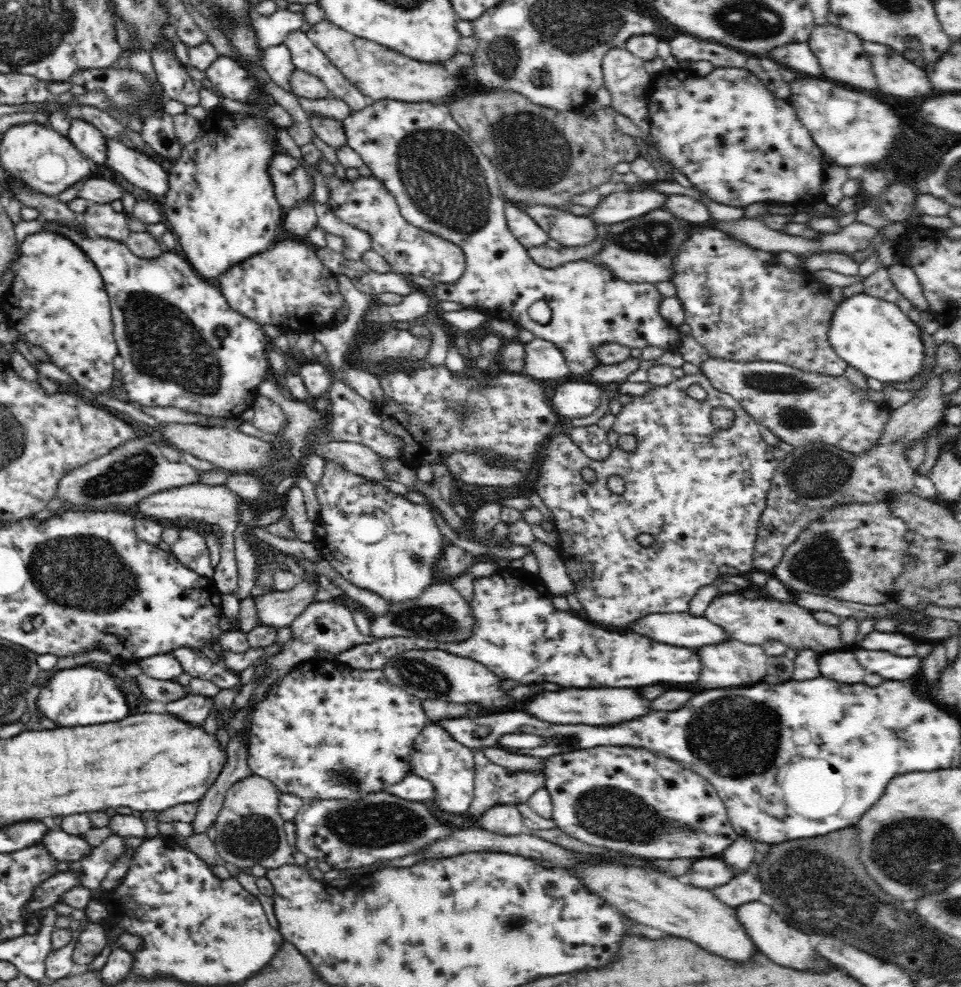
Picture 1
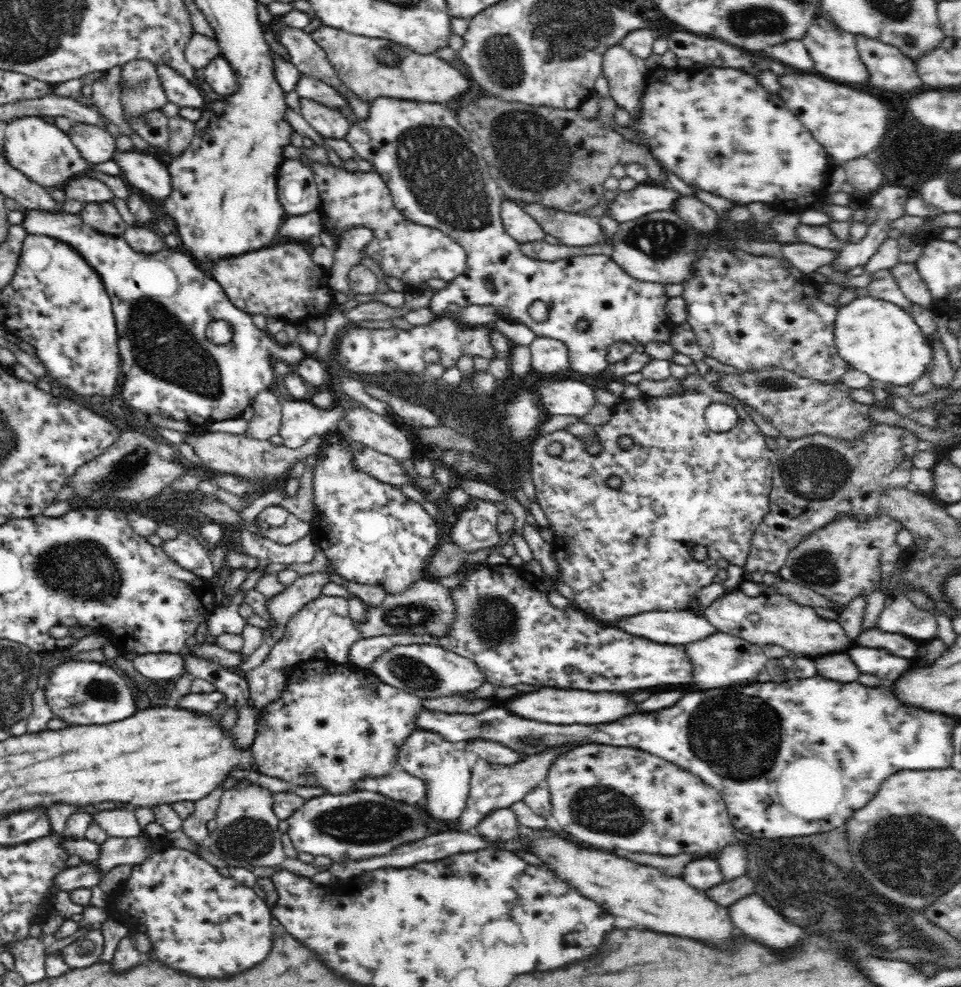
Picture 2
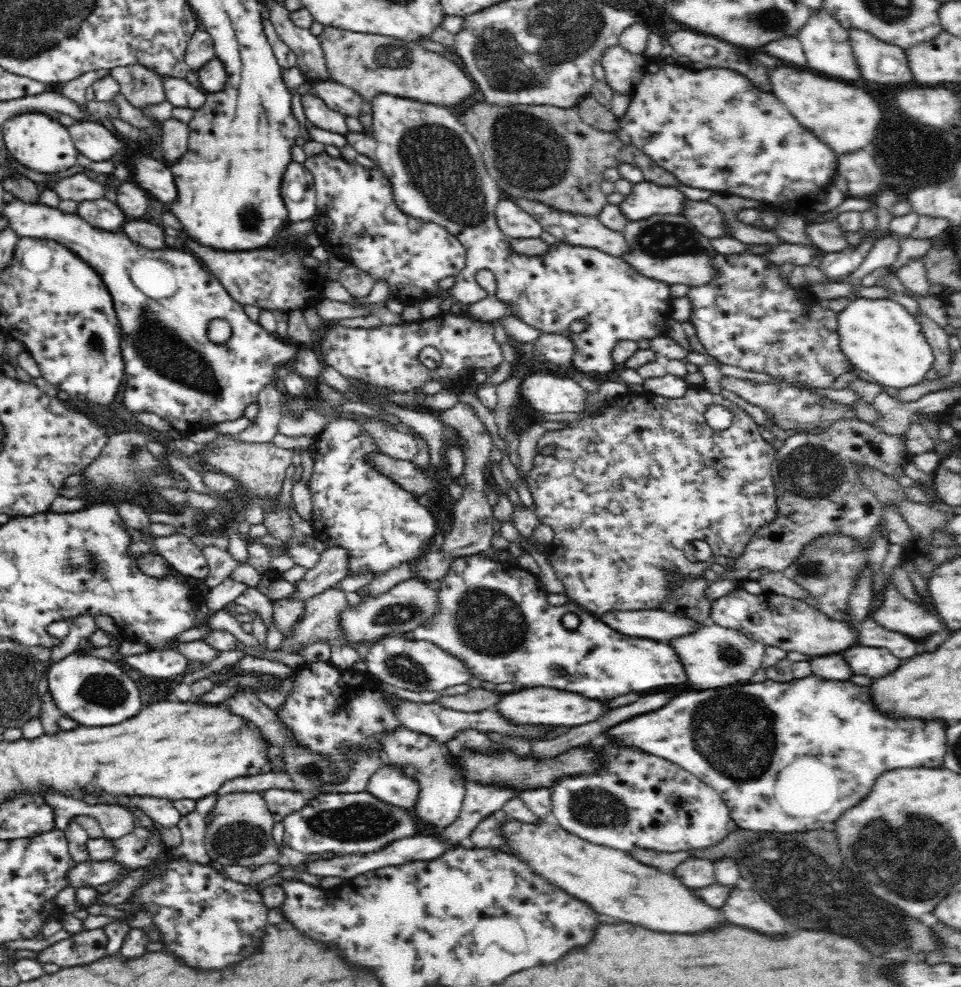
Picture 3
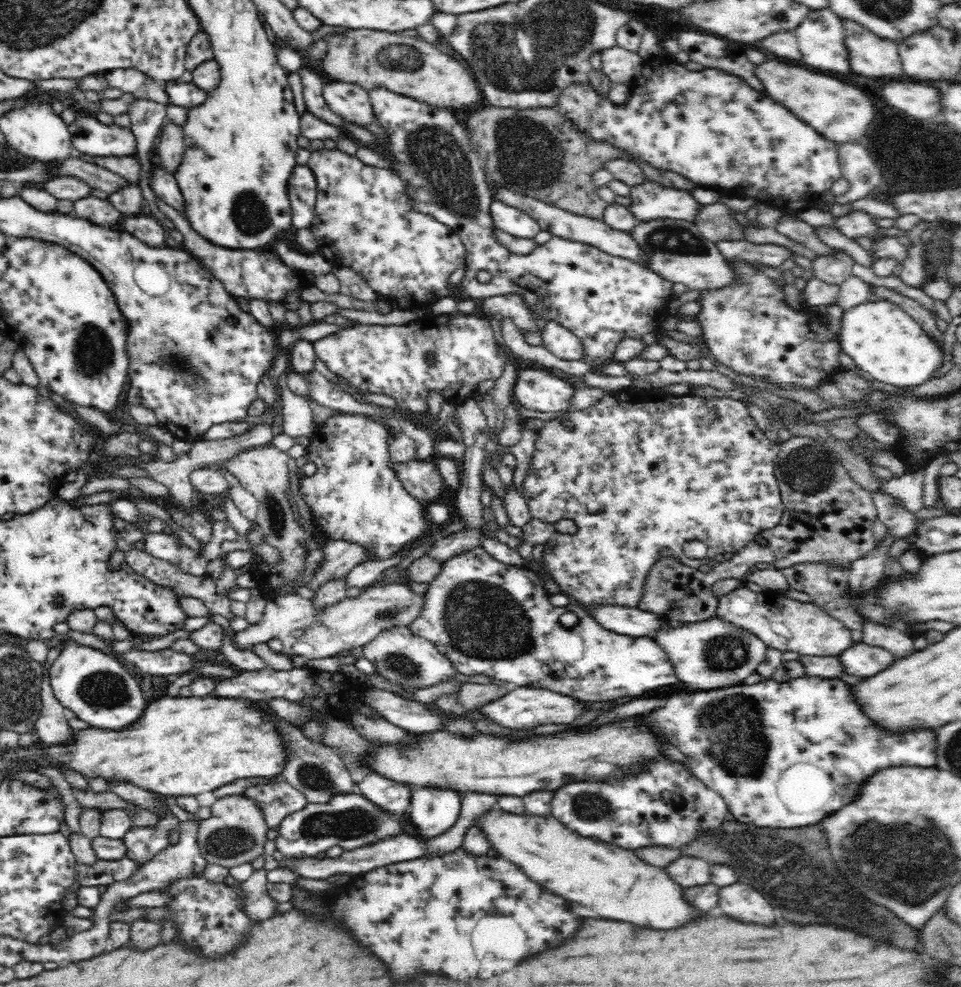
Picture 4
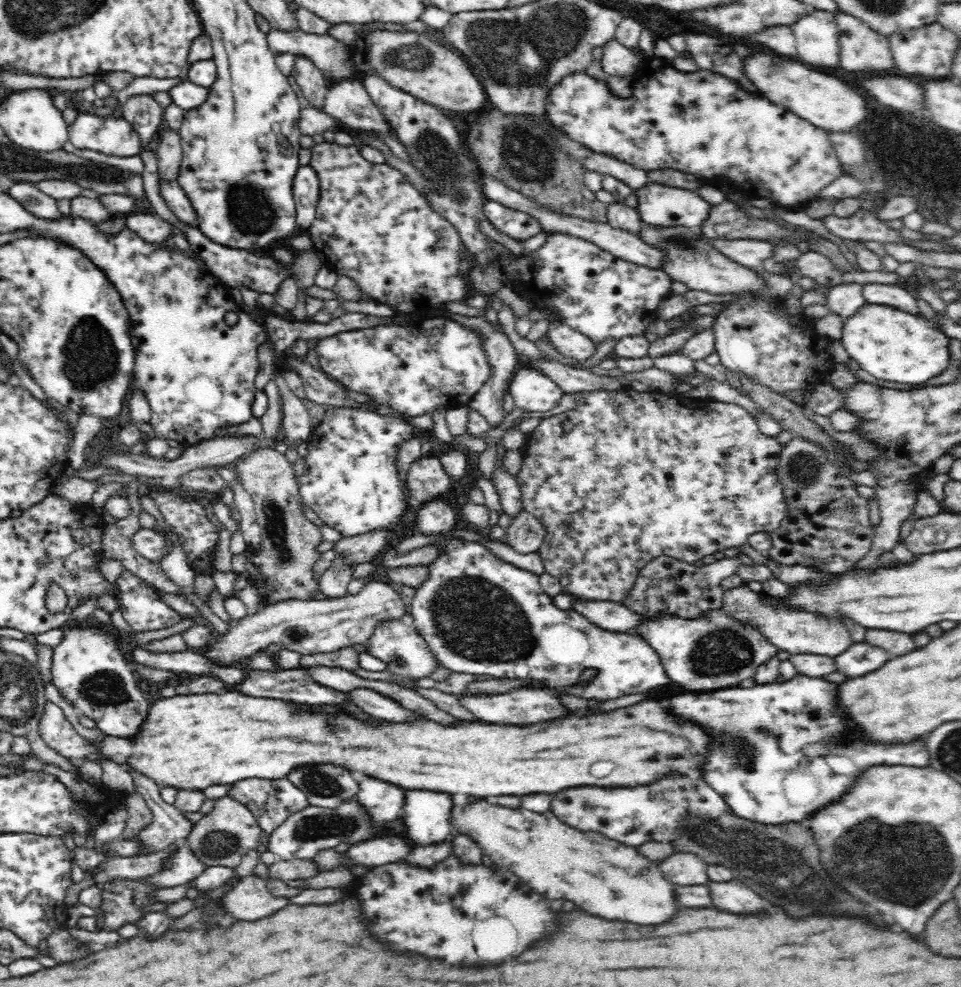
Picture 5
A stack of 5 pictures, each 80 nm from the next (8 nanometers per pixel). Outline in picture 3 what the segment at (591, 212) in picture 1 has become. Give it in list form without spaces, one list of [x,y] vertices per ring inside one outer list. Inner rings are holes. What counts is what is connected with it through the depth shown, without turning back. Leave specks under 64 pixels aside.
[[[648,181],[635,184],[618,204],[629,221],[638,221],[654,214],[682,215],[686,196],[676,187],[664,187]]]

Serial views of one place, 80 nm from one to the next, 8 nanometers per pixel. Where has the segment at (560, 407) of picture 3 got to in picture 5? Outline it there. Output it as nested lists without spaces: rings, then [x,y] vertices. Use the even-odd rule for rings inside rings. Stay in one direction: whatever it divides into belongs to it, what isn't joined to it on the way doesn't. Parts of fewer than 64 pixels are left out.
[[[537,369],[518,370],[509,382],[508,391],[515,406],[527,412],[548,412],[558,406],[566,392]]]

